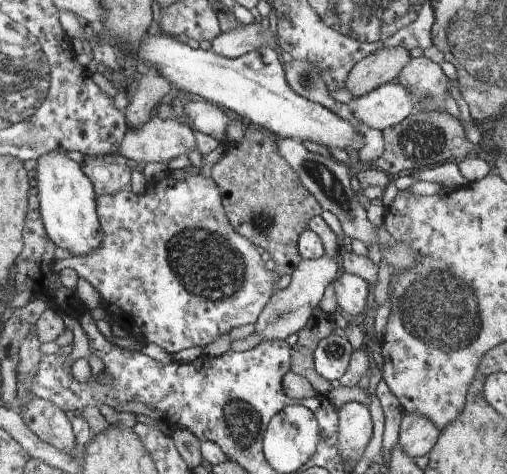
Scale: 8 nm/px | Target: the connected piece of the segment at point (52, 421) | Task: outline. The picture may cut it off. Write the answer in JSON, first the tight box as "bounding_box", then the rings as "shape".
{"bounding_box":[20,397,76,452],"shape":[[[35,397],[25,408],[21,408],[20,416],[33,433],[58,450],[71,452],[76,447],[76,437],[70,422],[71,414],[54,403]]]}

